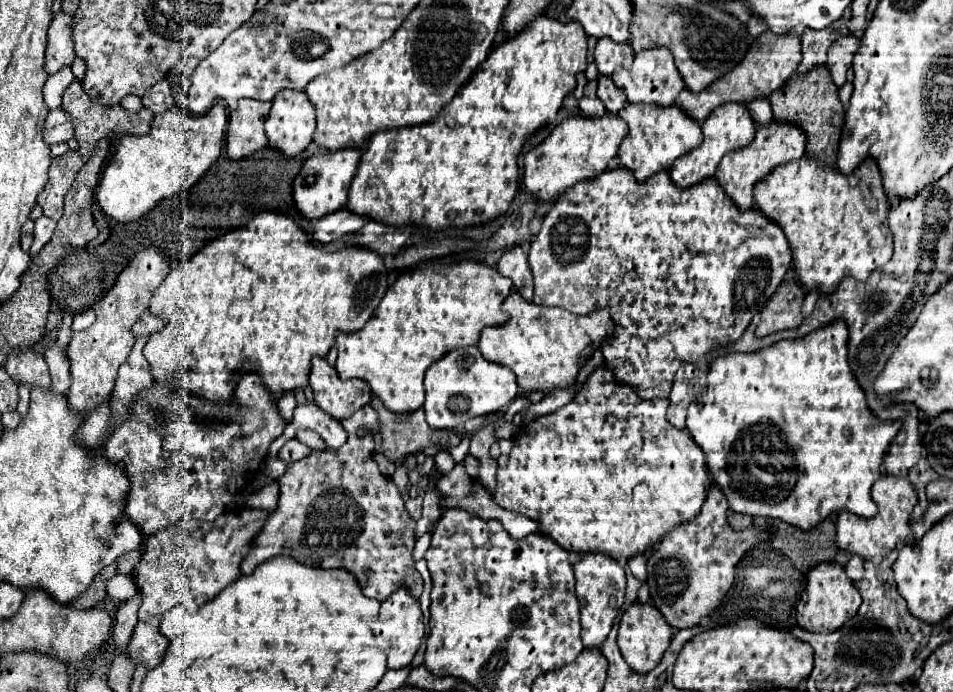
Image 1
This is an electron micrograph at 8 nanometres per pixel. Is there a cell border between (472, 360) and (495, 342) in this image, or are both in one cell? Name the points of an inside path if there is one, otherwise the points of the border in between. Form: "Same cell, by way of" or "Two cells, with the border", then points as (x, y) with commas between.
Two cells, with the border (477, 345), (485, 360), (498, 362), (498, 365), (505, 365), (514, 372), (521, 395)

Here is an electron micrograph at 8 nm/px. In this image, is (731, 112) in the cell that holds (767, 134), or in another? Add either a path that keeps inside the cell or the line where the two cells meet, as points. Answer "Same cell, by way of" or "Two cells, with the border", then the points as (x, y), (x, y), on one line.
Two cells, with the border (714, 177), (723, 156), (731, 152), (731, 150), (746, 146), (750, 139), (755, 137), (758, 127)

